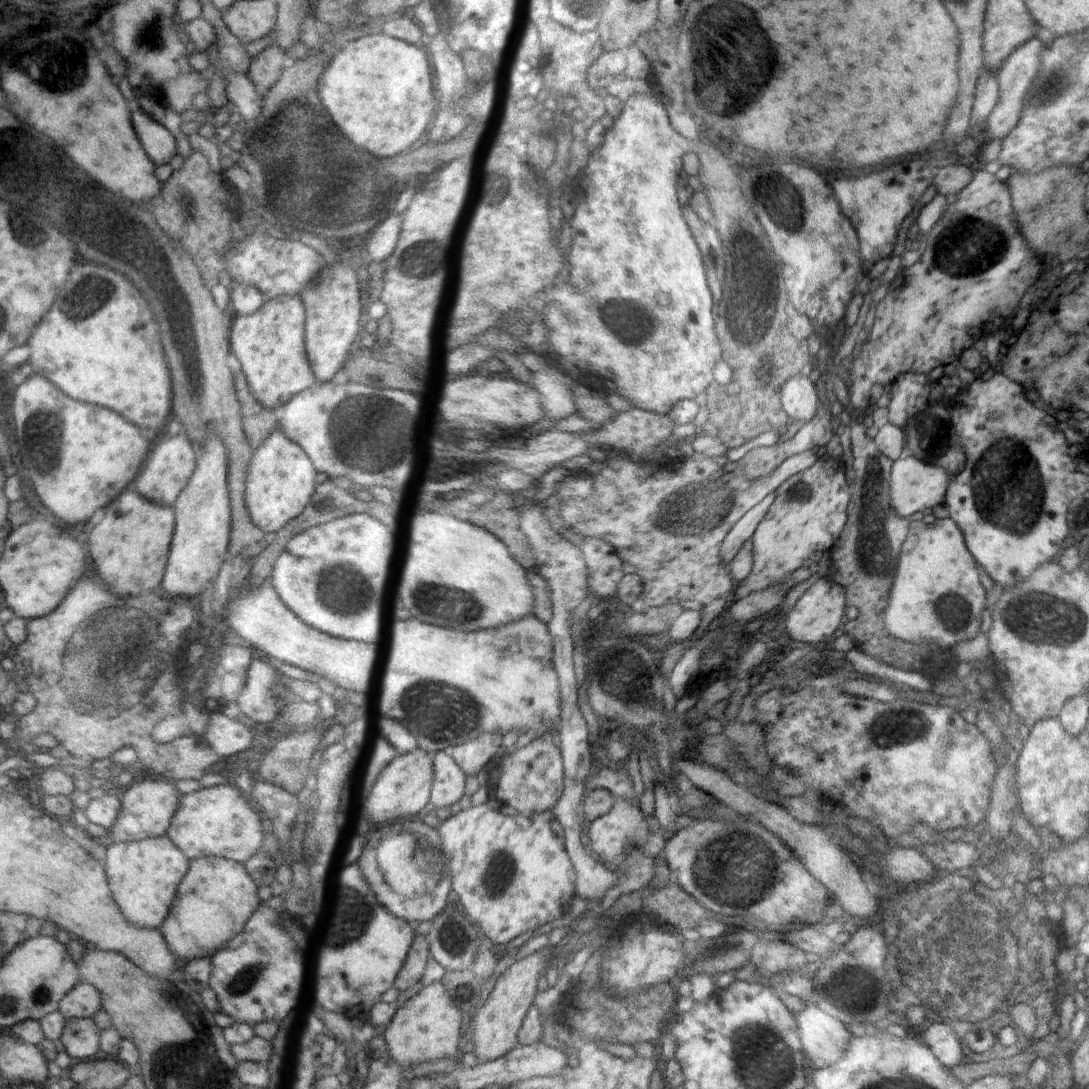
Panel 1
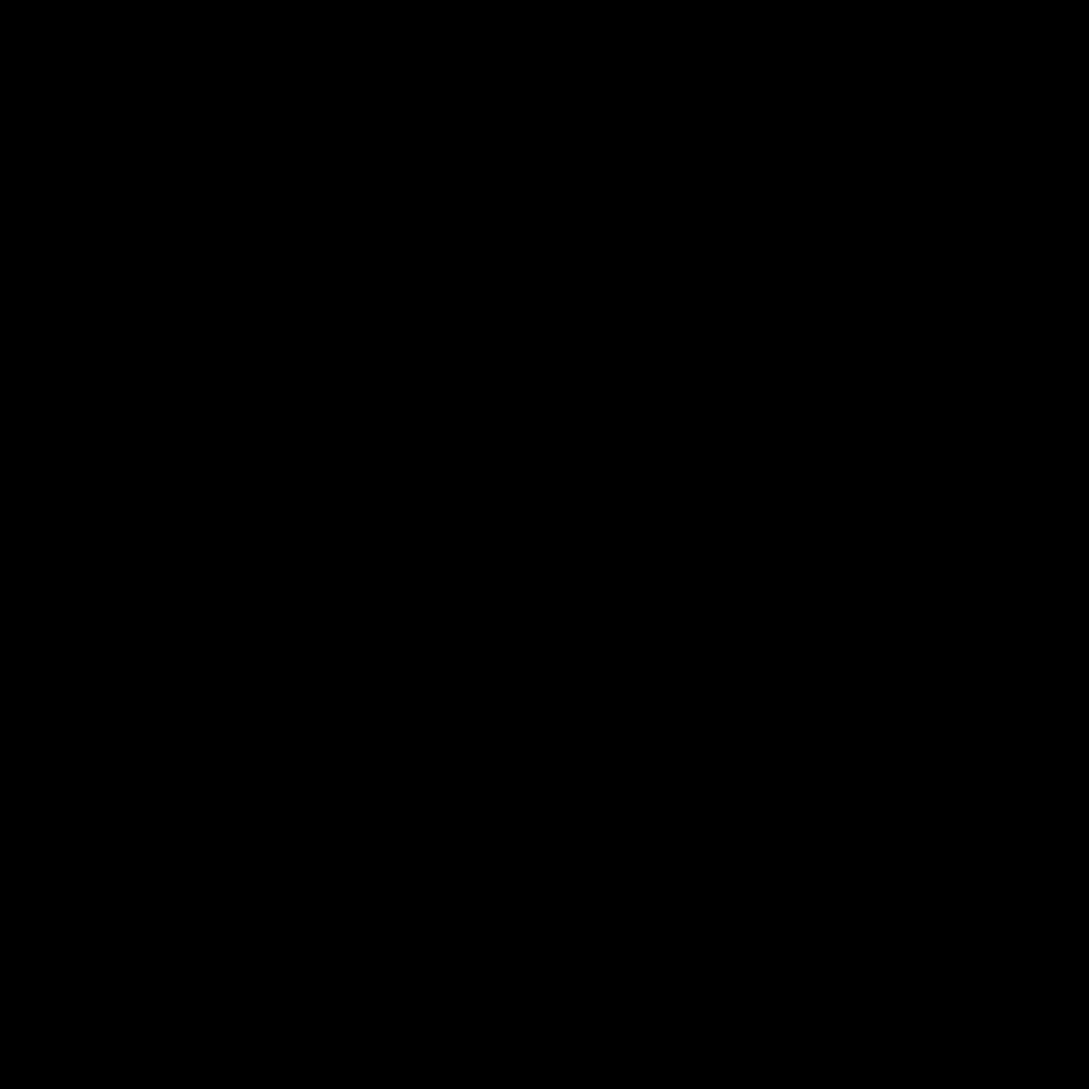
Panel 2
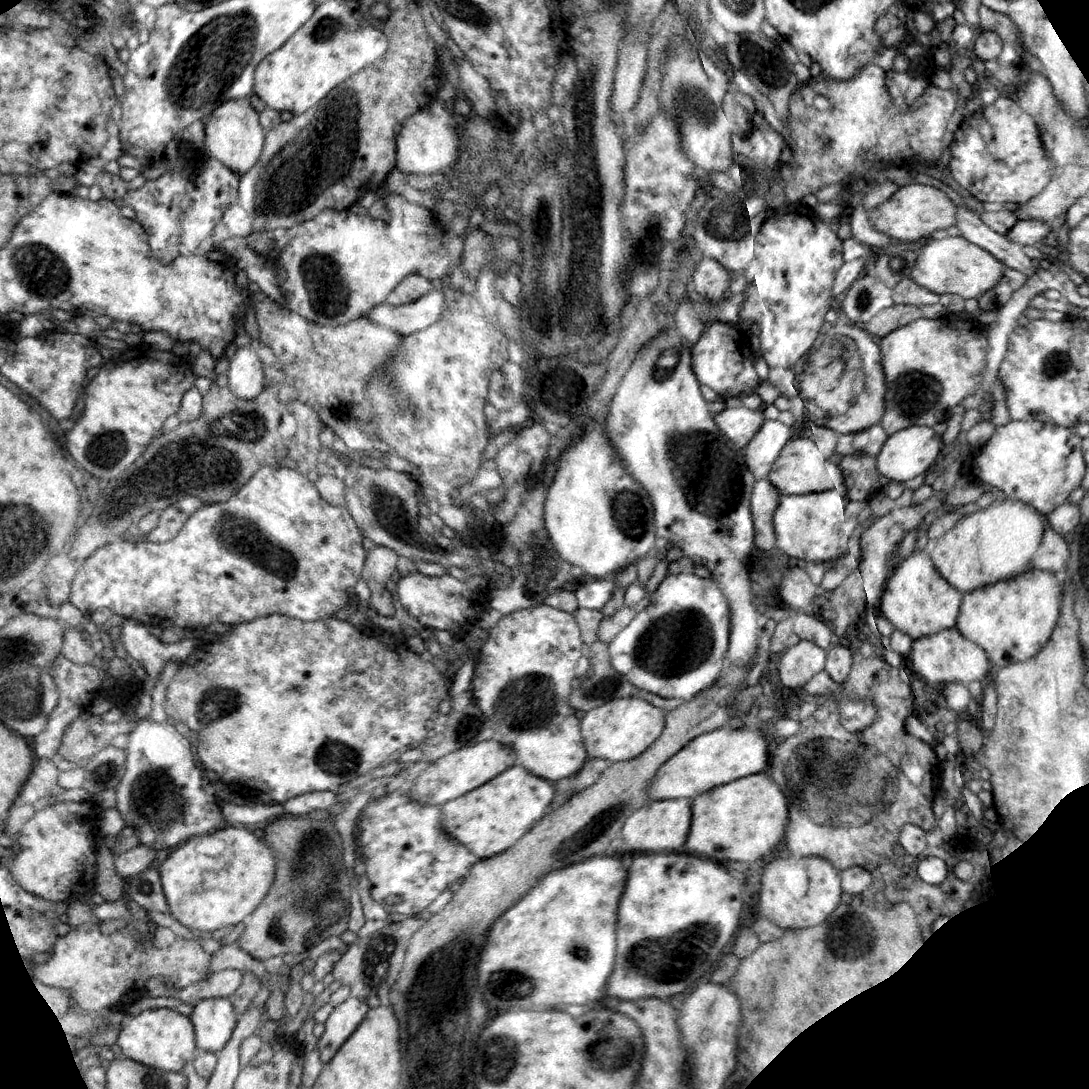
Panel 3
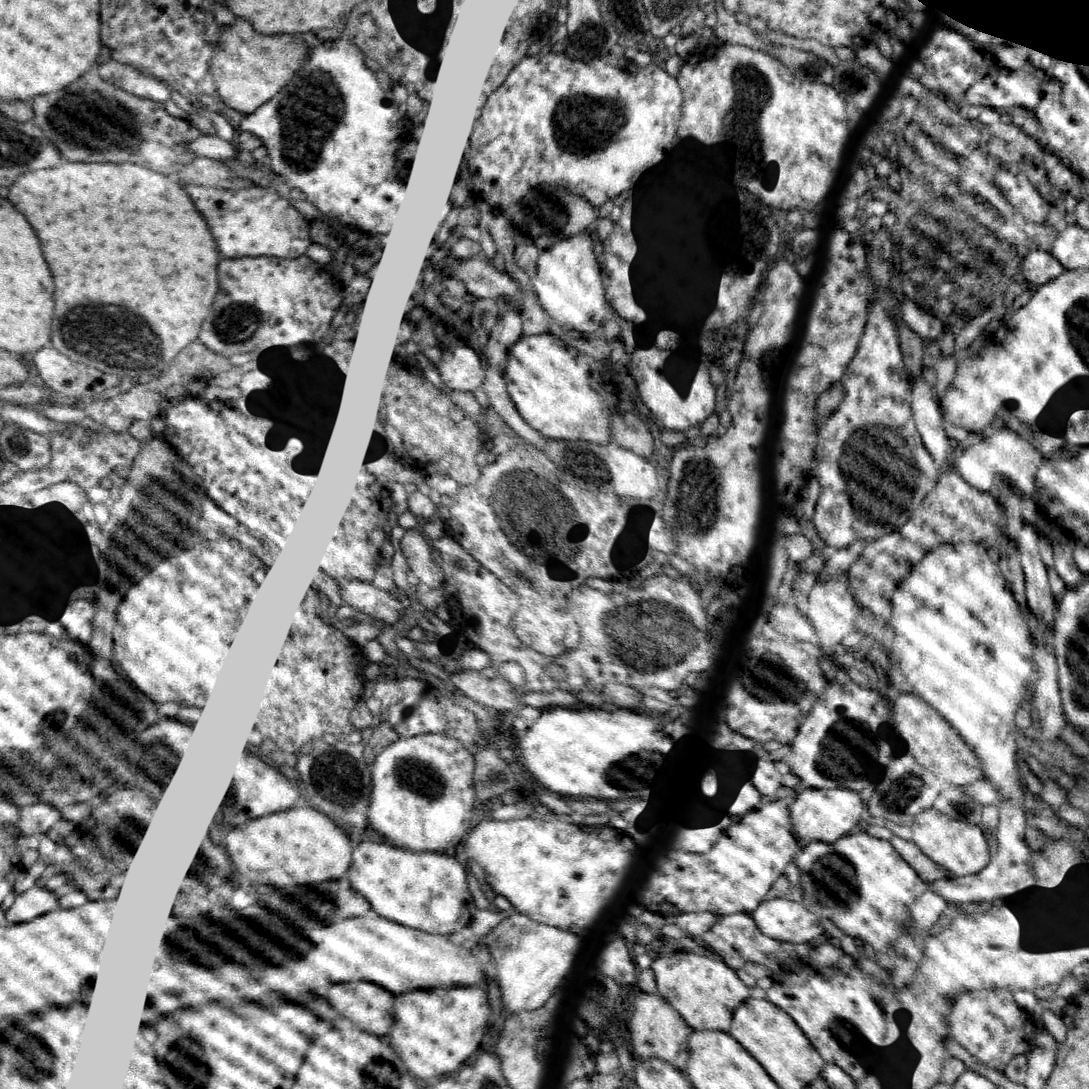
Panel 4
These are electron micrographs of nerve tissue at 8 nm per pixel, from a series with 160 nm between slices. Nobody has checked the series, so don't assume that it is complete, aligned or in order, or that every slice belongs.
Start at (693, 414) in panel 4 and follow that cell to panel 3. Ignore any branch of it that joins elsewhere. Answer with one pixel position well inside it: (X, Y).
(429, 139)

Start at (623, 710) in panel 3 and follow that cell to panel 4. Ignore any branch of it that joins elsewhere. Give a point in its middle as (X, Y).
(425, 888)

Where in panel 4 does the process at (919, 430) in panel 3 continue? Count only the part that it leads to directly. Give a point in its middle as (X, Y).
(789, 920)

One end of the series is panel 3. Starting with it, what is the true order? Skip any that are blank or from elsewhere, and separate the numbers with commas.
3, 1, 4

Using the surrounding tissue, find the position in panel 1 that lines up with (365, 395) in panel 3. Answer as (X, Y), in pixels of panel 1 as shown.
(718, 485)

